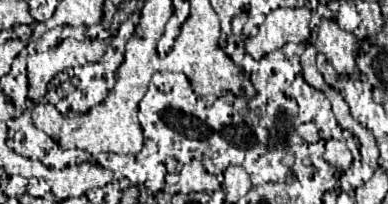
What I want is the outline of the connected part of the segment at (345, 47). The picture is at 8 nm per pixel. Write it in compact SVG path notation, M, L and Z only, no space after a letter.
M322 19L314 49L324 53L338 73L346 75L356 73L356 63L354 63L356 47L358 39L352 33L342 31L334 19Z

